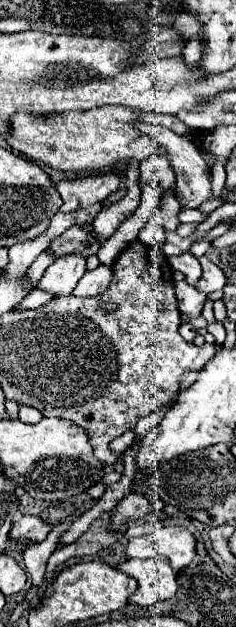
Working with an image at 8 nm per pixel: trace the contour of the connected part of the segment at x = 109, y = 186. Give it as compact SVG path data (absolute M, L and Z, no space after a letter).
M114 171L114 173L76 177L76 179L56 183L56 189L64 201L60 211L68 213L68 211L76 211L80 207L88 207L98 201L104 201L108 195L120 189L122 177L124 173Z

